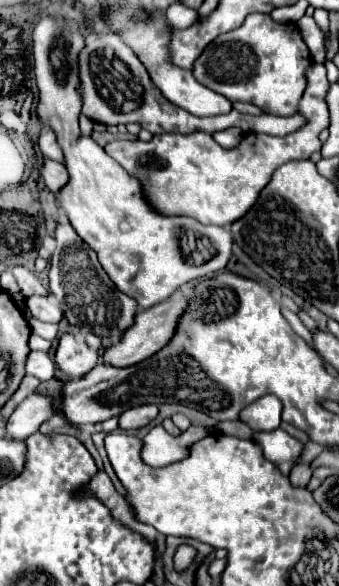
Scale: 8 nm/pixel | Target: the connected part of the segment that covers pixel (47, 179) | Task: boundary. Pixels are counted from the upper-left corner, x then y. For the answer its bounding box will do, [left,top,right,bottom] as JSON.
[40,158,68,192]

